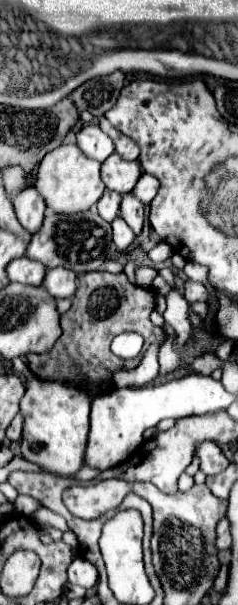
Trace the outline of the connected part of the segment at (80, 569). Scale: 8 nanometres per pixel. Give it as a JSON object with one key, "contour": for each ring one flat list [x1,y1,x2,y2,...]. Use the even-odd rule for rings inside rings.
{"contour":[[77,557,71,565,69,565,69,583,91,589,97,585,97,569,83,557]]}

